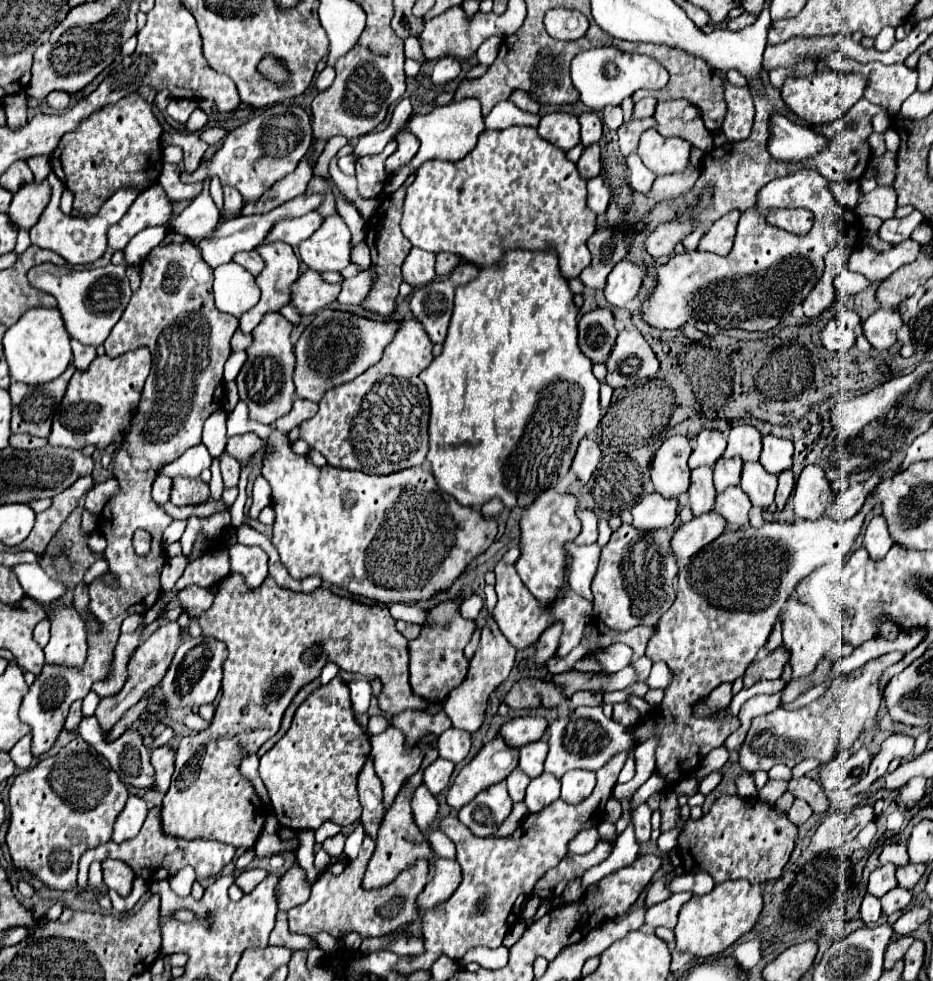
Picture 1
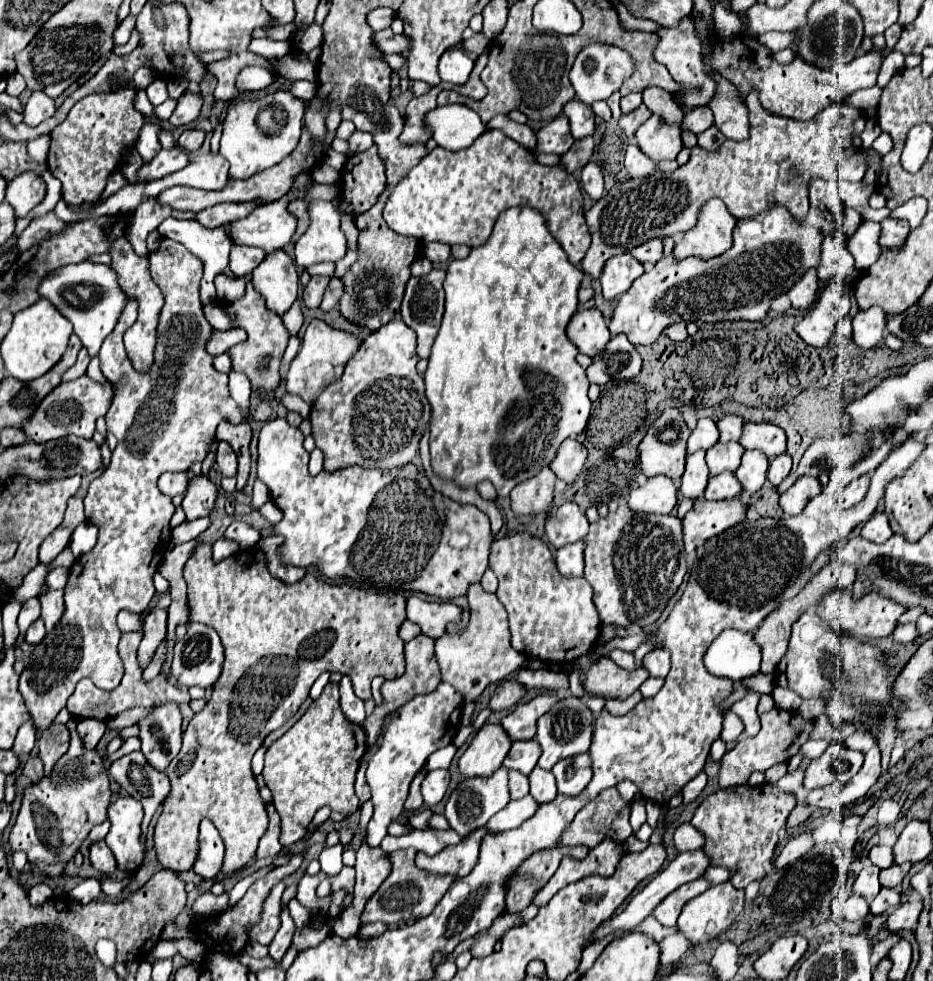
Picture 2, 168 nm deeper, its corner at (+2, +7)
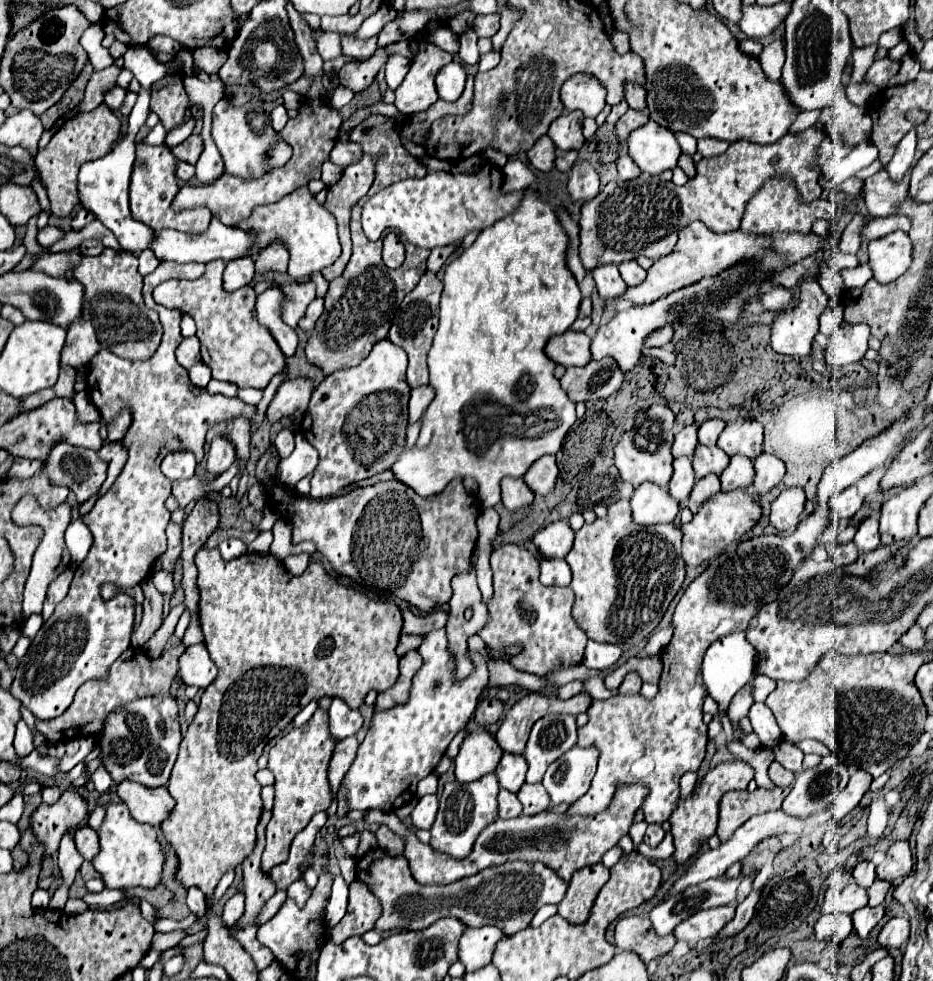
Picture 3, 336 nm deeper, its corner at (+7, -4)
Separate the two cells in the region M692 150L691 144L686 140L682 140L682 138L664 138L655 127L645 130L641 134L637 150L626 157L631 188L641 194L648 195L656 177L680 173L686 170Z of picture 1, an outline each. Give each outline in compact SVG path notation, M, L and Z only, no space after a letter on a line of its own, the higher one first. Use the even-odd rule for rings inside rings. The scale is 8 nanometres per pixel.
M655 127L645 130L635 150L657 177L680 173L689 165L693 147L682 138L664 138Z
M632 152L626 157L627 166L629 169L629 184L633 190L641 194L648 195L652 185L656 180L656 174L644 165L637 152Z

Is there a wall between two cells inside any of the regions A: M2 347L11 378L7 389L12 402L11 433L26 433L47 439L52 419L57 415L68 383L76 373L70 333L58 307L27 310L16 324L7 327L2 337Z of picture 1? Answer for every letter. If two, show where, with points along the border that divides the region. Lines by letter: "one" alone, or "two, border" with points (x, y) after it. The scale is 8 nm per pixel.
A: two, border (72, 361), (60, 375), (44, 383), (27, 384), (11, 381)

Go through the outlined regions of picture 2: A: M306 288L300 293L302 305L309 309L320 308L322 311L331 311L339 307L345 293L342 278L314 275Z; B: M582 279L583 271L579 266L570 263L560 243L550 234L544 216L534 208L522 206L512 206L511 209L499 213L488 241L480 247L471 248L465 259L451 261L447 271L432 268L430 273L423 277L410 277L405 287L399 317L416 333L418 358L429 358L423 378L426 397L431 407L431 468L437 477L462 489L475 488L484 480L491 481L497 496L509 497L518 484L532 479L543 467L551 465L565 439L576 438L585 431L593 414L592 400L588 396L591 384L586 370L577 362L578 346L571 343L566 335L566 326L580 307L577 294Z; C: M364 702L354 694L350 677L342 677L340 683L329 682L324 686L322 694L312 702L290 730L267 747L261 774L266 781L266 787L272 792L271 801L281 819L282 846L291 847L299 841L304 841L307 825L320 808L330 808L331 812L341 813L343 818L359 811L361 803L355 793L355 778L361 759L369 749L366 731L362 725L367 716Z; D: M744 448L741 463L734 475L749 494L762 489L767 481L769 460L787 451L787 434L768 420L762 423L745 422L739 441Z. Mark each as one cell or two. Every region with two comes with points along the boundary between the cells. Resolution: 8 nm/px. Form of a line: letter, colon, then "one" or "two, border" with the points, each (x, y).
A: two, border (331, 278), (319, 304), (320, 307)
B: two, border (447, 271), (442, 283), (444, 290), (443, 315), (430, 349), (429, 357)
C: two, border (339, 683), (338, 691), (341, 711), (350, 720), (361, 724)
D: two, border (744, 450), (757, 449), (768, 460)

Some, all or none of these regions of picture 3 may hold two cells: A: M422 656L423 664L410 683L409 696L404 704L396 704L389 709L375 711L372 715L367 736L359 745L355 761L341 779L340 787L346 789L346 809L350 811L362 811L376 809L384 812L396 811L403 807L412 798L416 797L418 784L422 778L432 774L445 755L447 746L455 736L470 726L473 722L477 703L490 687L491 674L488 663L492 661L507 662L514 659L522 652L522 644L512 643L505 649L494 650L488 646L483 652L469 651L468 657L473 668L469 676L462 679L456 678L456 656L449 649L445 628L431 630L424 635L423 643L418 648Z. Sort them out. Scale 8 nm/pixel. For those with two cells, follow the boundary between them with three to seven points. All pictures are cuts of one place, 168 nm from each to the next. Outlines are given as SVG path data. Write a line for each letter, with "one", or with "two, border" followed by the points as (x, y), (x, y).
A: one

